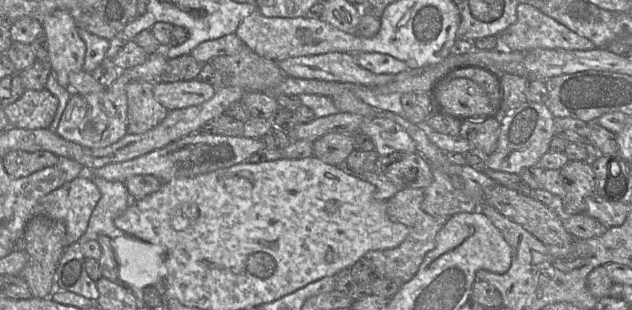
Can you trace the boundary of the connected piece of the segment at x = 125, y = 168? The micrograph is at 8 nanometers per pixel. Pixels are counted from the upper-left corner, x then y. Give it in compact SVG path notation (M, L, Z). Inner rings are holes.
M198 131L135 159L86 171L90 171L91 176L121 183L135 175L153 175L162 182L167 182L180 177L194 177L218 169L229 168L245 162L253 153L263 148L264 144L261 138L213 135Z

